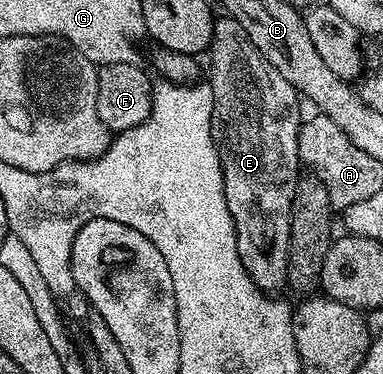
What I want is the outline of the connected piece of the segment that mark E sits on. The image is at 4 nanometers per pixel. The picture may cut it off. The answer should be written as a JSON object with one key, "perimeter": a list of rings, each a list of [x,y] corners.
{"perimeter":[[[230,16],[215,18],[211,37],[211,135],[219,147],[219,161],[223,164],[223,191],[229,208],[229,216],[235,225],[237,252],[247,275],[264,292],[279,292],[287,286],[287,253],[289,252],[289,228],[291,227],[291,202],[295,188],[301,179],[299,161],[300,95],[257,52],[257,48],[245,36],[245,28]]]}

